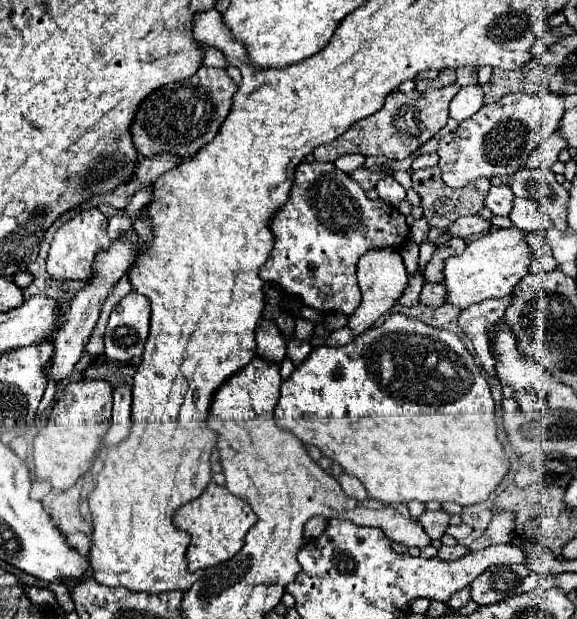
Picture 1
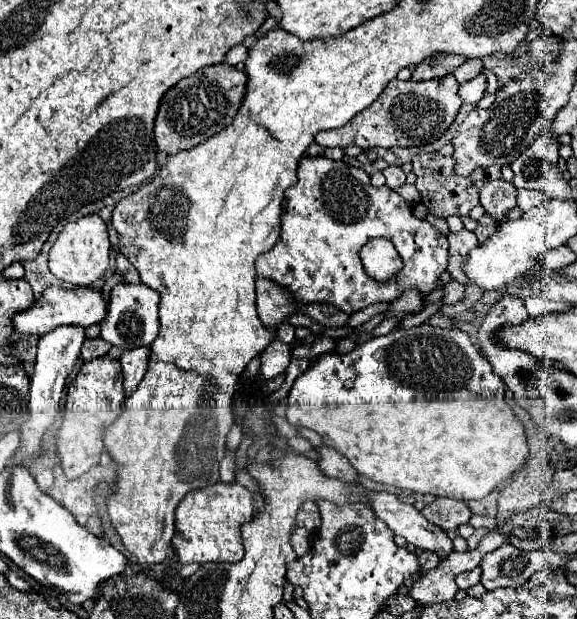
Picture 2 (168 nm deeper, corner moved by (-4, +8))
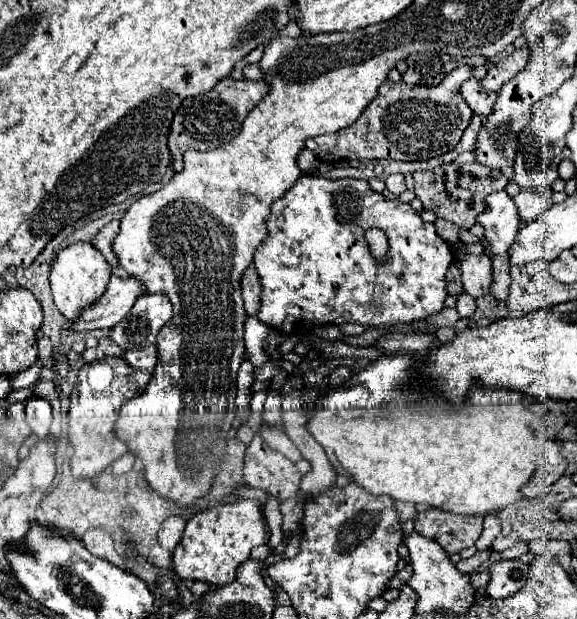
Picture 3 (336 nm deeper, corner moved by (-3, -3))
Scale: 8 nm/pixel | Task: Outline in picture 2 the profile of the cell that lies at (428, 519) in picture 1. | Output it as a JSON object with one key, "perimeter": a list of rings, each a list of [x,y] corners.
{"perimeter":[[[437,499],[431,505],[423,507],[423,517],[431,523],[435,523],[437,527],[441,527],[443,531],[455,531],[459,525],[469,523],[473,511],[457,499]]]}

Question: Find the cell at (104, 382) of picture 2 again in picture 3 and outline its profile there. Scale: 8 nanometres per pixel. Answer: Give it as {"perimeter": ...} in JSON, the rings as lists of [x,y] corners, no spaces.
{"perimeter":[[[106,358],[100,362],[84,364],[80,368],[68,410],[68,444],[74,450],[70,458],[74,478],[92,478],[104,472],[116,458],[126,454],[126,446],[112,434],[114,422],[118,420],[118,410],[122,408],[122,404],[144,392],[150,376],[152,372],[132,370],[124,358]]]}

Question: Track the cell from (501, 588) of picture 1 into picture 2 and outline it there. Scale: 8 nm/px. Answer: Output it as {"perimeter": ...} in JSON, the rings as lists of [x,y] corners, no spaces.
{"perimeter":[[[501,545],[497,551],[487,553],[485,559],[481,559],[481,583],[487,591],[523,585],[533,573],[543,569],[549,559],[547,551],[533,551],[529,553],[529,557],[519,553],[527,551],[521,551],[513,545]]]}

